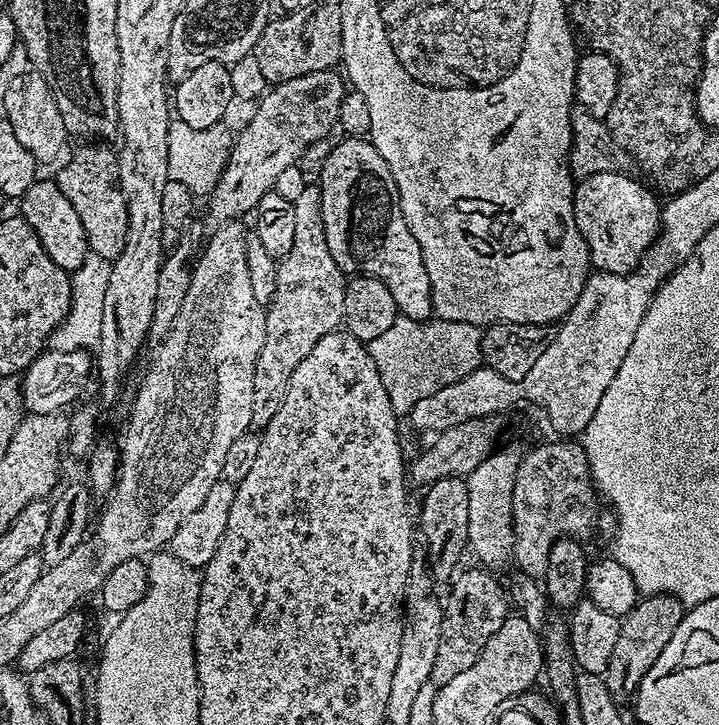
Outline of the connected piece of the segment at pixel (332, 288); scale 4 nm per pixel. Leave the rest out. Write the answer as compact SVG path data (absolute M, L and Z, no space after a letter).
M316 182L305 183L302 195L294 201L294 242L290 254L279 257L274 298L266 306L266 338L254 370L254 402L251 427L263 430L278 414L282 398L290 386L290 374L298 362L314 350L318 338L337 331L344 322L346 273L334 262L326 246L326 226L322 226L322 194Z

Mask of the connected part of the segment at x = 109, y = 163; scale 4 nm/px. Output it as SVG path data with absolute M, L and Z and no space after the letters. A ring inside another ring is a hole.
M100 146L85 156L76 156L60 173L54 176L56 185L66 194L70 206L78 214L82 222L82 230L86 230L86 242L91 255L101 256L114 261L122 254L122 246L126 246L126 198L120 189L120 165L115 151L108 146Z

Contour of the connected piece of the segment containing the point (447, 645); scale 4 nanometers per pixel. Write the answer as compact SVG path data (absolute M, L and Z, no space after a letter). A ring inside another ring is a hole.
M475 567L455 573L451 581L452 589L443 601L444 617L431 676L436 686L450 682L450 678L462 674L462 670L470 670L470 666L478 662L478 654L482 654L486 642L490 642L490 638L510 615L510 596L505 585L503 588L494 577L487 576L483 567Z

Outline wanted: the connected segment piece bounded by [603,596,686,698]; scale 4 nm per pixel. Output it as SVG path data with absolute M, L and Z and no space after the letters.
M644 596L637 600L634 610L620 620L618 642L610 654L610 662L606 666L603 678L610 694L617 698L635 697L642 678L658 662L658 654L674 638L674 630L678 630L678 622L682 622L686 605L673 596Z

